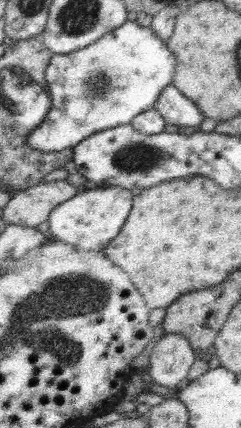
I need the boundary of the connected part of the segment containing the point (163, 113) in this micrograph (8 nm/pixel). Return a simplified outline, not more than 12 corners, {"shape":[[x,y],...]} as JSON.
{"shape":[[173,84],[166,86],[154,109],[167,124],[198,126],[198,106]]}

